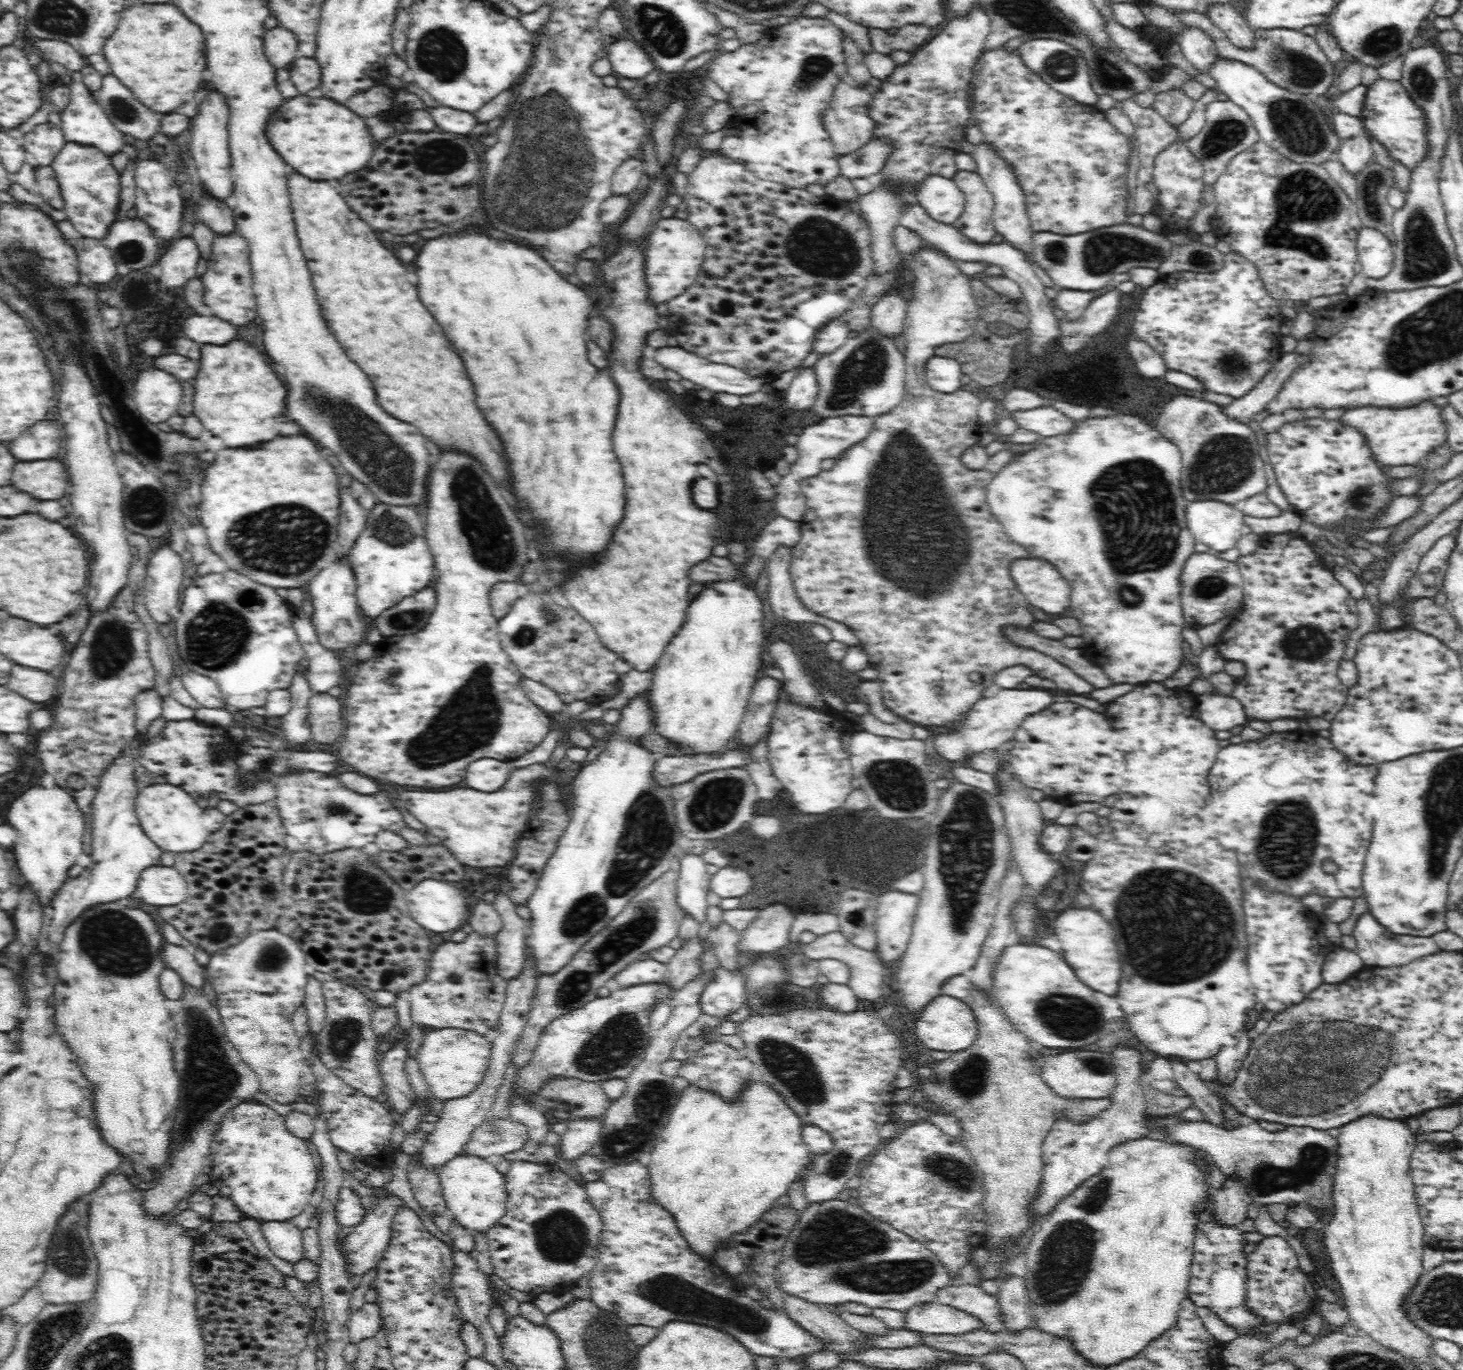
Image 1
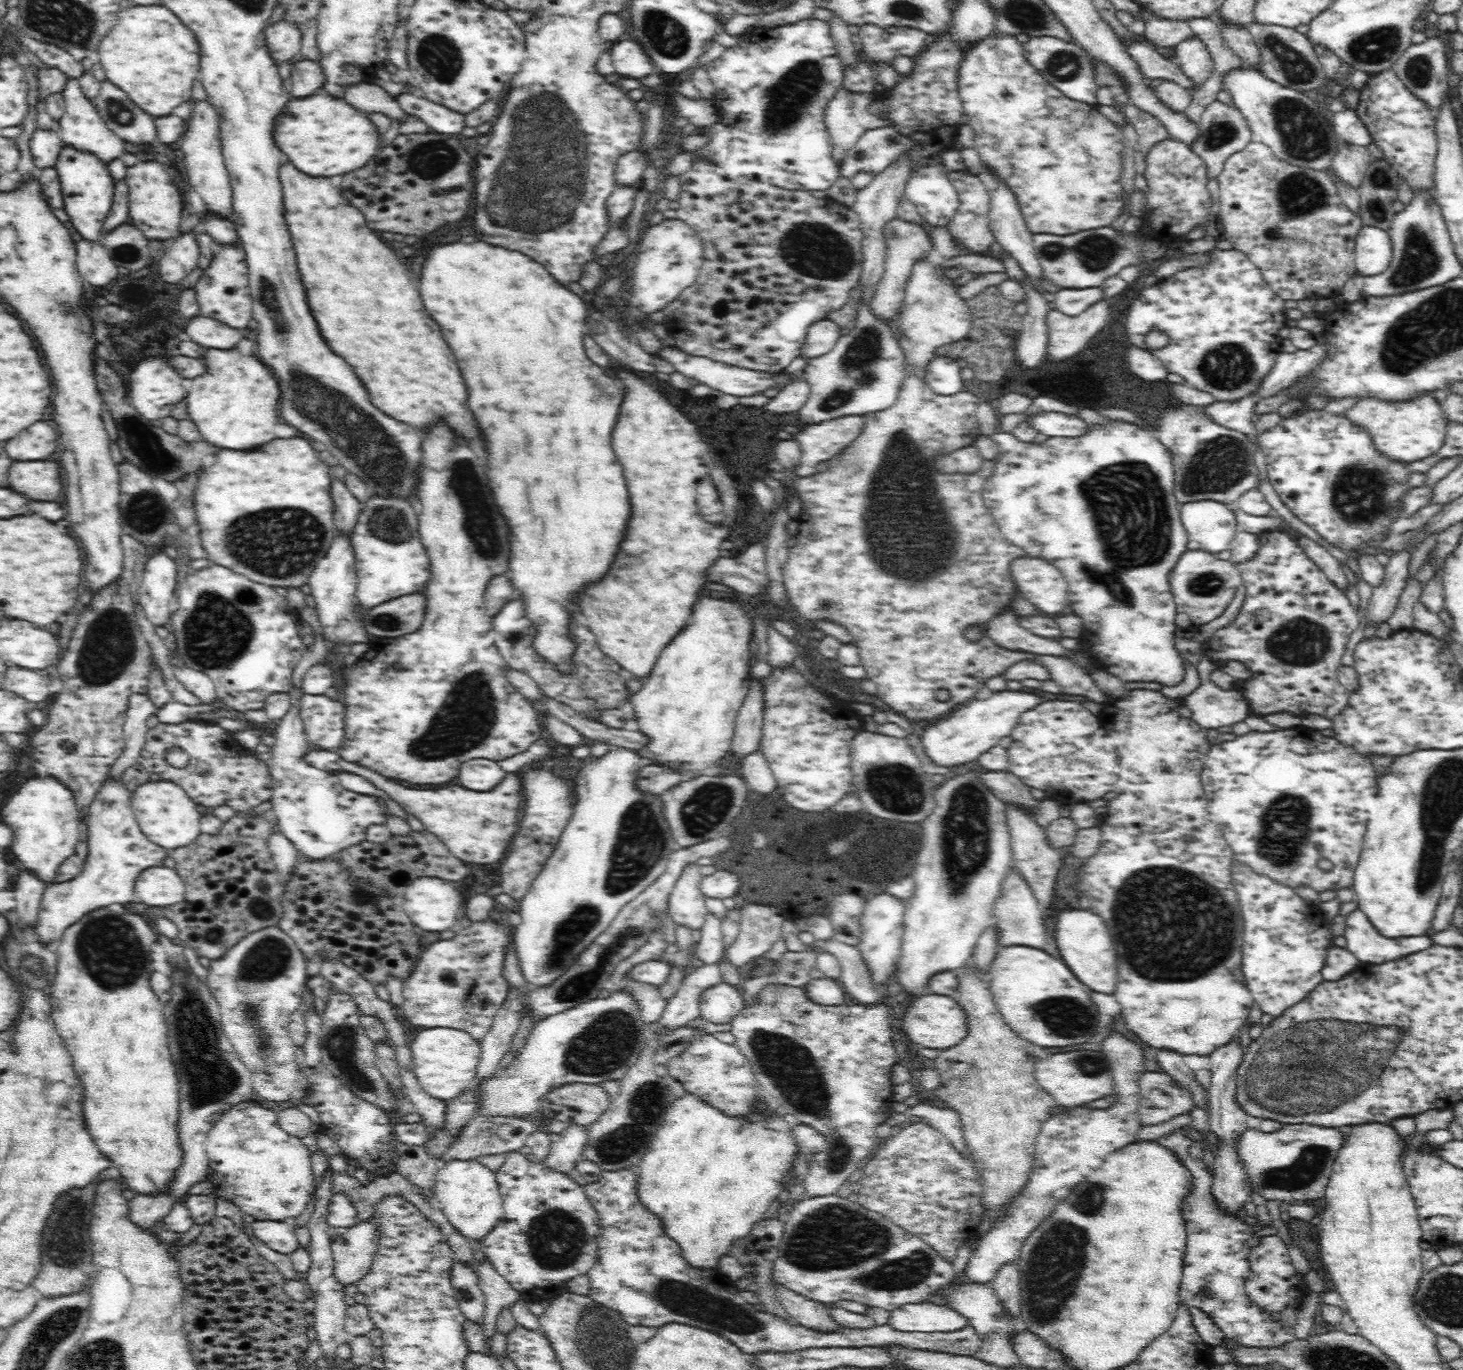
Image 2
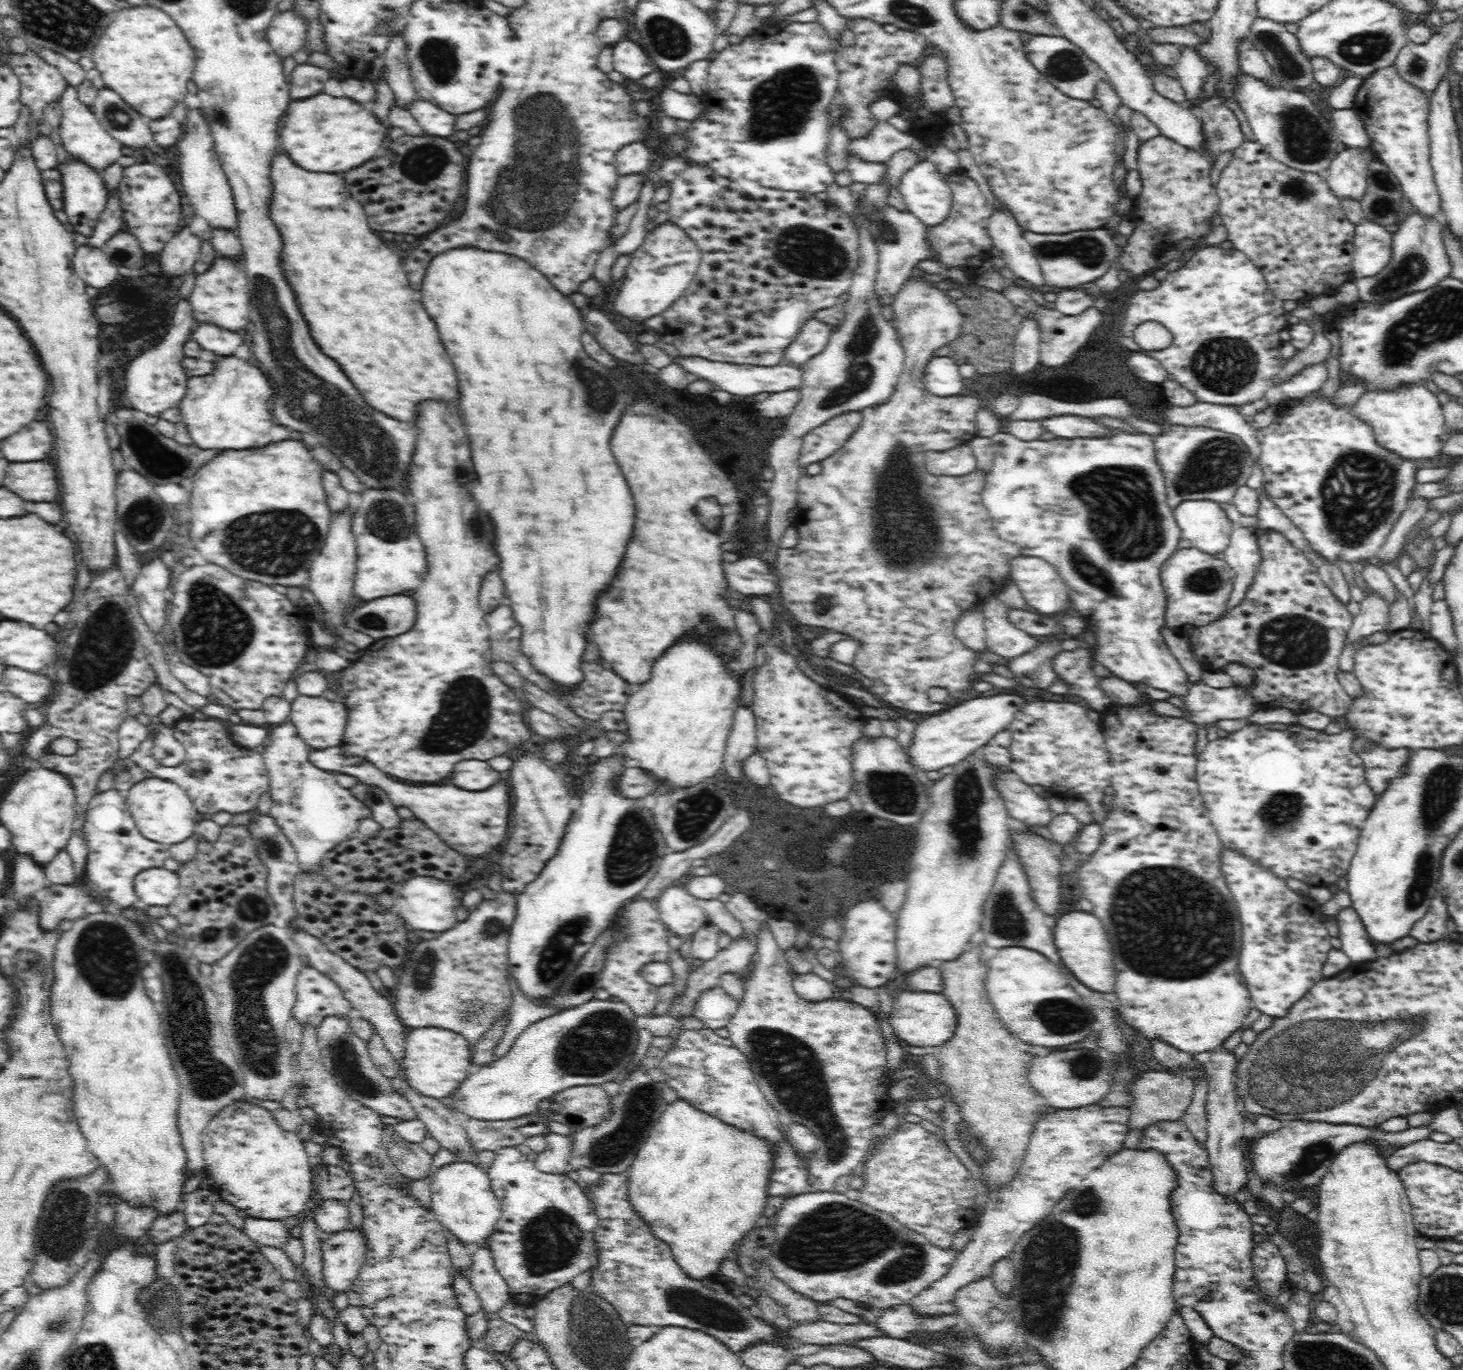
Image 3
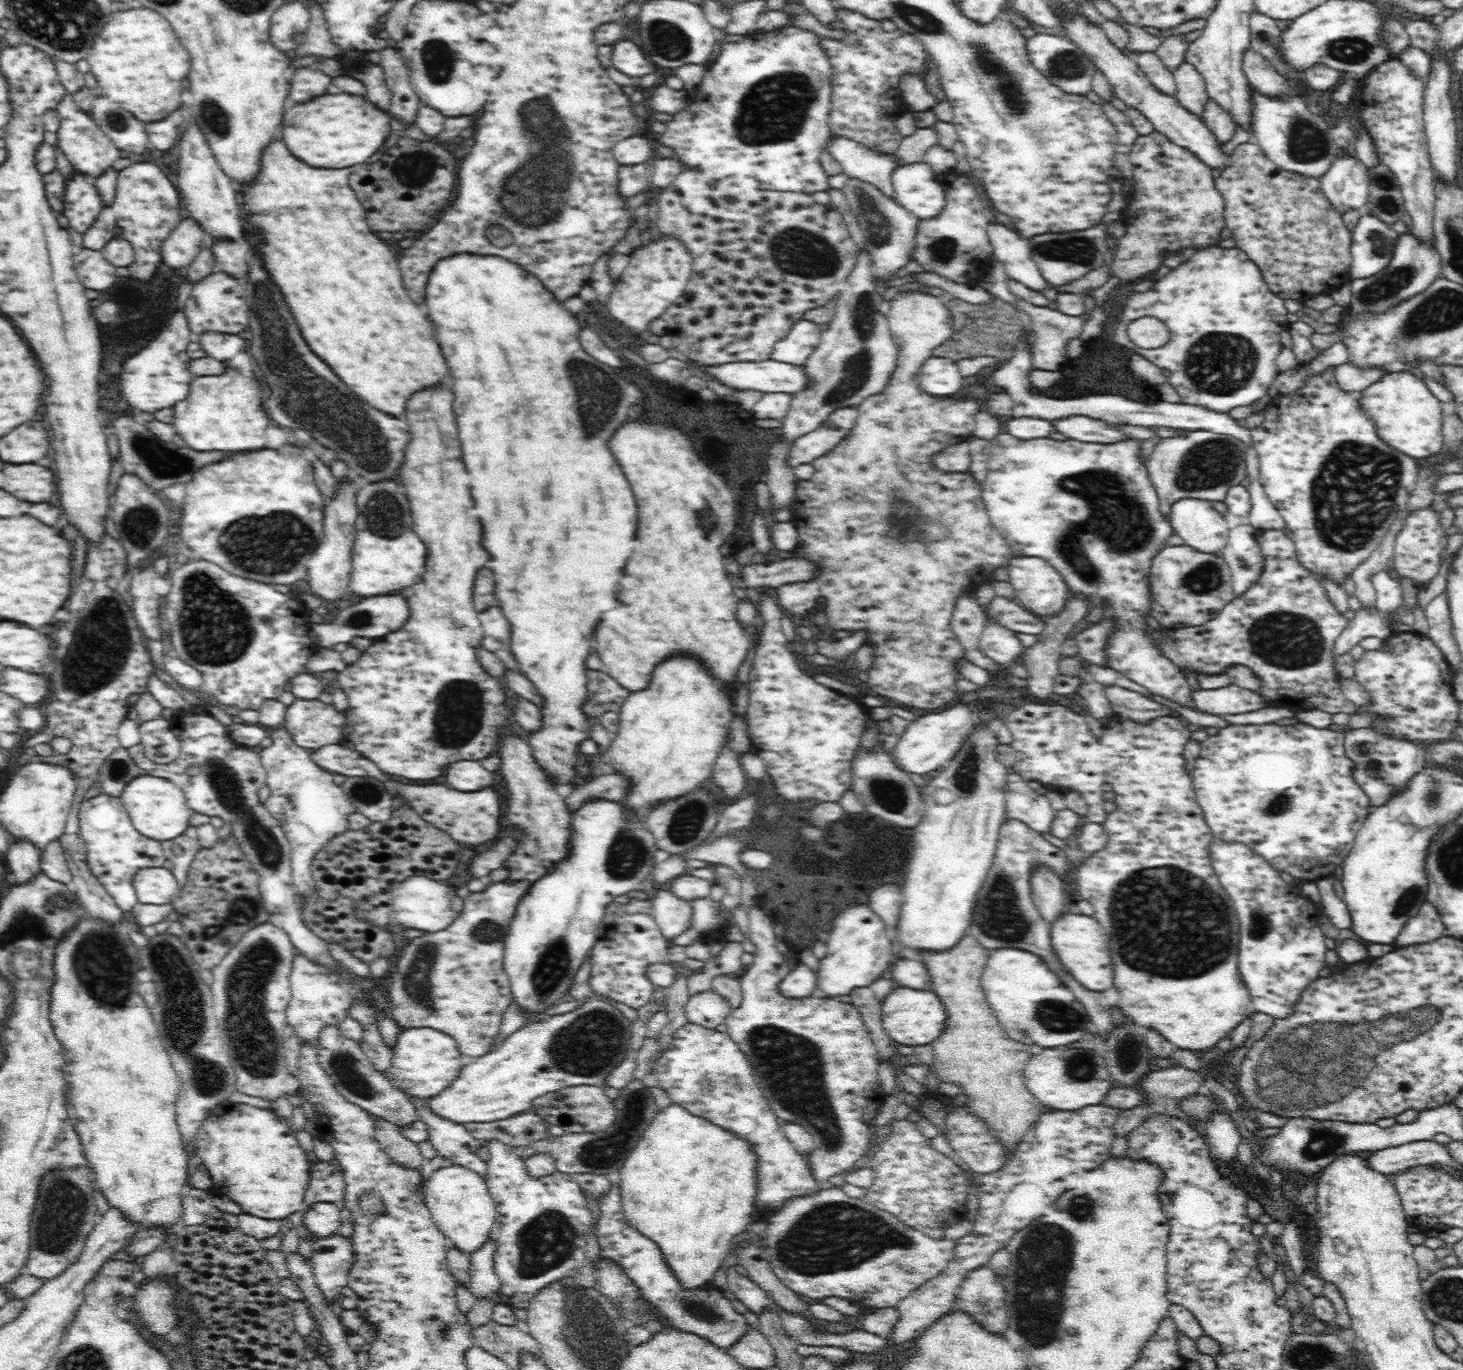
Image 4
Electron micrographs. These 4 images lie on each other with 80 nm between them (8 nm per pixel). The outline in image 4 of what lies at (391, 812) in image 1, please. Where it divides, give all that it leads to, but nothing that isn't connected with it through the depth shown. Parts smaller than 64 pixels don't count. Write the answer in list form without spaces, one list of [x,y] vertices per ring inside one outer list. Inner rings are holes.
[[[280,728],[270,734],[272,744],[262,748],[259,754],[266,769],[270,798],[265,807],[277,817],[291,846],[292,878],[297,898],[312,891],[311,862],[315,854],[335,836],[349,828],[349,816],[360,813],[356,805],[344,794],[342,787],[334,783],[334,776],[326,774],[310,758],[309,749],[294,744],[288,730]]]

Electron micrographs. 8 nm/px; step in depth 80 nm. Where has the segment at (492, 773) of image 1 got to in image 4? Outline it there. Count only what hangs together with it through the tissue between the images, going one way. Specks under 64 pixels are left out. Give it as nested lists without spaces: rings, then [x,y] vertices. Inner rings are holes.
[[[462,760],[448,766],[444,782],[446,786],[462,792],[476,792],[494,784],[494,774],[476,760]]]

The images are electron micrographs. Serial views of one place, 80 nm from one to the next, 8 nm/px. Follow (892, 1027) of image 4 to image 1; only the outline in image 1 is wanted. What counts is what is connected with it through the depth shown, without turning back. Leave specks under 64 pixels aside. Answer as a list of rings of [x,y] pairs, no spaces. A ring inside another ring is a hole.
[[[944,995],[936,997],[932,1004],[916,1020],[916,1036],[932,1050],[958,1052],[968,1048],[978,1038],[978,1020],[968,1002]]]

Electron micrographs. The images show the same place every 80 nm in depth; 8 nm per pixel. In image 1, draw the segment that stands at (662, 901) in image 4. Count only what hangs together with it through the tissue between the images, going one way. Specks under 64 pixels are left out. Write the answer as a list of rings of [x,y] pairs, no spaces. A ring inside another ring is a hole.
[[[683,852],[677,880],[677,904],[682,911],[704,922],[709,907],[707,896],[710,891],[711,874],[706,871],[706,861],[702,854]]]

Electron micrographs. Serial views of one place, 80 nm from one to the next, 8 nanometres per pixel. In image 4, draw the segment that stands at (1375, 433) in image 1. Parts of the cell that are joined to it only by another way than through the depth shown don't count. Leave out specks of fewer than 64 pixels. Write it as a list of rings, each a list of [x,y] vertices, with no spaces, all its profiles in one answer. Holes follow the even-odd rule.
[[[1387,373],[1362,391],[1361,404],[1374,421],[1377,435],[1388,446],[1415,459],[1428,458],[1442,450],[1443,402],[1412,373]]]

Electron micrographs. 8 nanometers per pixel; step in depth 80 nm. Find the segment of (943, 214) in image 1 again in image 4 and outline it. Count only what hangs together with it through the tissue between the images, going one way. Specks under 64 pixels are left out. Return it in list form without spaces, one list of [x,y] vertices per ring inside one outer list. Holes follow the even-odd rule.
[[[912,163],[895,169],[891,184],[897,202],[920,220],[938,216],[946,204],[946,183],[938,180],[928,163]]]

